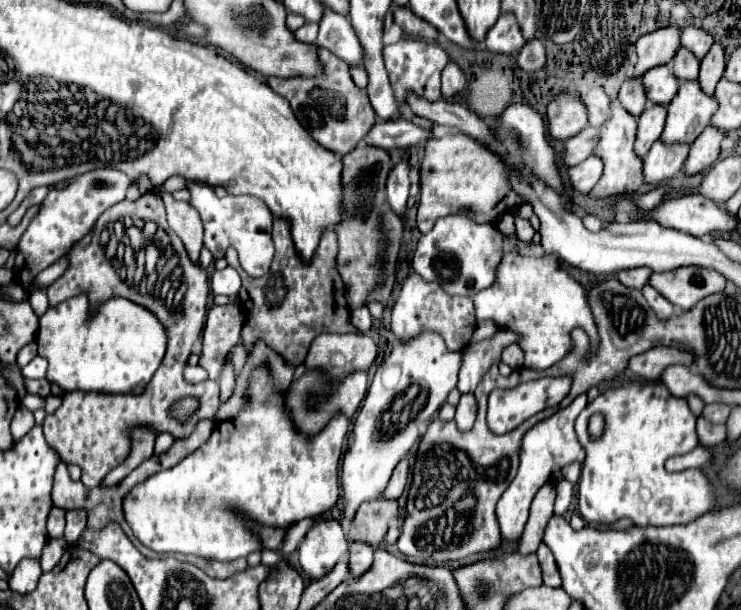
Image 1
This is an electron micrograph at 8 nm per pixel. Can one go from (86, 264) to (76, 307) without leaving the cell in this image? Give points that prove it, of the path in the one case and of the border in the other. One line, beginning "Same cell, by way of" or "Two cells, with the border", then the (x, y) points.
Two cells, with the border (49, 307), (57, 307), (60, 303), (85, 292), (89, 299), (89, 314), (95, 316), (95, 312), (98, 312), (99, 308), (109, 298), (120, 296)

